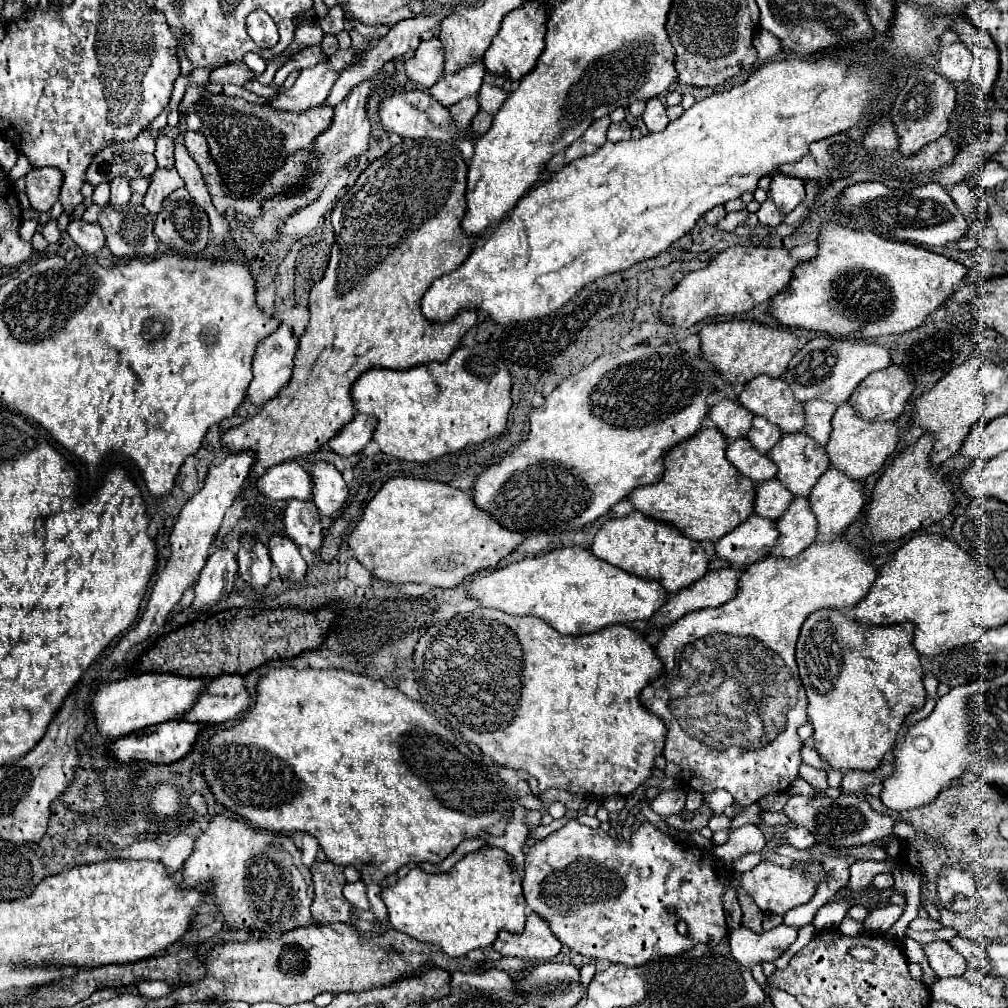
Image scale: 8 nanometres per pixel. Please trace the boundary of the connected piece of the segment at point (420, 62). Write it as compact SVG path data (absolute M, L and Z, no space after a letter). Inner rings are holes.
M431 38L421 42L415 56L405 60L405 70L409 80L421 88L431 88L443 76L443 62L445 62L445 48L439 38Z

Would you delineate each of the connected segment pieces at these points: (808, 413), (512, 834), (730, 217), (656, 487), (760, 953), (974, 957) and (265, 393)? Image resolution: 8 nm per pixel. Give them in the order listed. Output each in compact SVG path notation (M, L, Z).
M809 400L803 404L805 408L805 428L803 432L813 438L817 444L825 446L831 434L831 416L835 412L835 404L827 404L823 400Z
M517 806L513 820L505 826L505 834L503 836L489 836L487 844L485 844L485 846L499 846L505 852L509 852L519 870L523 870L523 866L525 866L523 864L525 862L525 854L523 854L521 848L523 848L523 842L529 836L529 830L523 824L523 814L525 814L525 808Z
M741 210L741 212L729 212L723 220L719 220L719 228L723 228L723 230L729 230L729 232L735 232L735 228L739 226L739 224L743 224L745 220L747 220L747 216L749 216L749 212L747 210Z
M701 428L663 456L663 478L637 488L629 502L647 518L675 526L691 540L719 540L753 514L755 502L753 482L735 472L725 458L725 446L727 440L717 428Z
M741 926L731 932L731 954L751 968L755 962L773 962L785 952L798 936L798 929L785 926L777 926L771 932L755 934L753 930Z
M955 936L951 940L951 946L967 960L969 968L981 972L983 976L989 976L991 964L989 964L989 956L987 956L987 950L985 948L981 948L975 942L969 942L967 938L961 938L961 936Z
M281 324L271 336L257 344L251 372L253 378L247 388L247 398L261 406L275 398L279 390L289 382L293 370L293 358L297 352L297 340L291 328Z

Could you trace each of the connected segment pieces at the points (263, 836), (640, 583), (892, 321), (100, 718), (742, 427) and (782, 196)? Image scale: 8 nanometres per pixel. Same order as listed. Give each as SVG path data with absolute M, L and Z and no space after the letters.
M215 816L209 822L209 828L197 838L193 854L185 860L183 882L187 884L187 888L209 890L215 896L215 904L223 916L223 924L233 930L249 930L257 932L259 938L277 940L281 934L293 928L315 924L309 912L313 904L311 872L301 864L301 852L297 850L293 840L289 840L289 836L257 830L241 820Z
M579 546L557 548L493 572L473 574L467 594L483 608L497 608L511 616L537 616L559 634L573 636L591 634L611 624L649 620L667 600L661 584L627 574Z
M829 220L821 224L817 238L817 254L793 270L789 286L775 298L771 298L769 314L781 326L815 330L833 338L871 340L885 334L903 334L923 324L927 314L939 308L951 296L953 286L961 282L965 274L967 268L963 264L929 252L921 246L883 240L873 232L853 230L849 226Z
M143 674L131 676L117 682L101 682L93 700L91 714L95 718L95 728L103 738L121 738L135 730L147 726L175 720L185 714L197 702L197 696L203 692L205 682L201 678L183 678L175 674Z
M733 400L717 402L715 406L709 408L707 416L727 436L727 440L745 438L753 420L753 414Z
M777 170L771 174L769 198L781 208L783 214L789 214L799 202L805 200L805 182L797 176Z

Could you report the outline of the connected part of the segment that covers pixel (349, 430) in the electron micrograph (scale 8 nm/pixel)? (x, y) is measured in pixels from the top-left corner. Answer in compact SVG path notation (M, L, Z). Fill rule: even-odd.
M355 414L353 420L347 422L345 428L341 428L337 432L337 436L333 440L329 440L327 444L339 456L353 456L353 454L361 452L365 448L365 444L371 440L375 426L377 426L377 420L373 416Z

